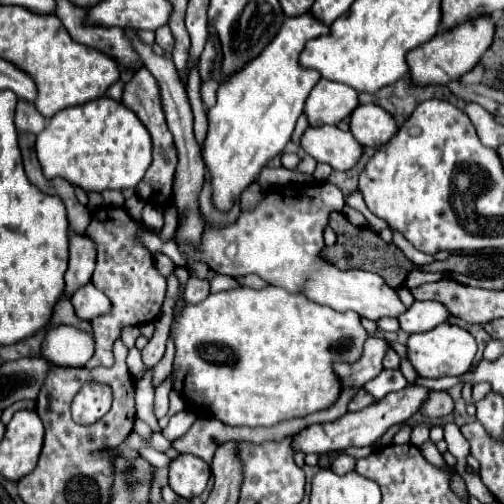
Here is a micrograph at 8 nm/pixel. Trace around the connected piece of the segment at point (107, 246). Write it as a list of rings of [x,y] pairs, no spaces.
[[[102,207],[92,215],[92,221],[86,229],[88,239],[96,243],[96,271],[92,275],[92,285],[104,291],[112,301],[112,313],[100,315],[92,319],[94,327],[94,341],[96,353],[86,363],[88,369],[92,367],[110,367],[112,359],[112,343],[120,337],[120,329],[124,325],[140,325],[154,321],[160,313],[166,295],[166,279],[156,271],[152,253],[140,243],[140,231],[152,231],[144,227],[142,221],[136,221],[128,215],[124,207]]]

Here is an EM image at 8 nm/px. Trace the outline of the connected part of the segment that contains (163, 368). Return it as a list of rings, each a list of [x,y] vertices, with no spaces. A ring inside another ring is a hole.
[[[172,335],[166,343],[166,353],[164,353],[164,359],[158,363],[158,373],[154,373],[154,387],[158,387],[172,371],[172,359],[174,359],[174,343],[172,343]]]

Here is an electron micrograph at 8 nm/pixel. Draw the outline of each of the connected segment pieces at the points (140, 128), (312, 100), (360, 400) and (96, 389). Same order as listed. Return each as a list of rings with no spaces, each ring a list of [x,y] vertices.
[[[104,95],[50,117],[46,129],[36,137],[36,157],[48,179],[64,177],[84,191],[120,191],[136,187],[144,177],[152,163],[152,139],[134,111]]]
[[[320,79],[306,99],[304,115],[308,119],[308,125],[312,127],[338,125],[356,107],[358,107],[358,93],[352,87]]]
[[[360,389],[360,391],[356,393],[356,397],[350,401],[350,405],[348,405],[348,411],[358,411],[358,409],[364,409],[364,407],[368,407],[370,403],[374,403],[372,395],[368,395],[368,391]]]
[[[88,381],[72,401],[72,419],[88,425],[106,415],[112,407],[112,387],[106,383]]]

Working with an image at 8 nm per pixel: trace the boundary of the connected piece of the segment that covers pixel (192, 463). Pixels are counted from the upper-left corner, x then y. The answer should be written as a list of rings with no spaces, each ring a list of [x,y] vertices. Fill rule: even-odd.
[[[180,455],[170,463],[170,487],[184,499],[204,493],[210,479],[210,465],[196,455]]]

